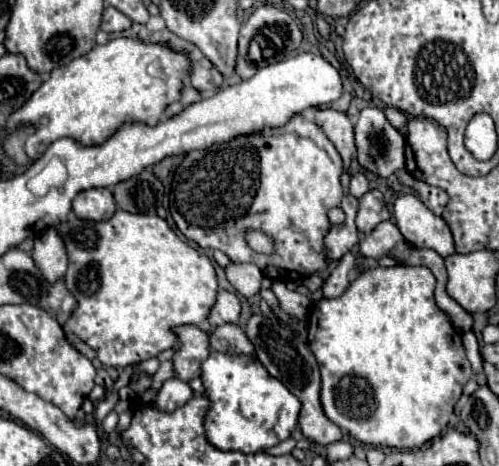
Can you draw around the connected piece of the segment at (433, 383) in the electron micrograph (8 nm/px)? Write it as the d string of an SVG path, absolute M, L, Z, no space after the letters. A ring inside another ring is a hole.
M376 266L364 270L342 296L314 304L308 318L308 346L320 364L320 404L324 414L354 440L382 448L418 448L446 428L472 368L460 334L434 302L434 286L436 278L424 266Z

